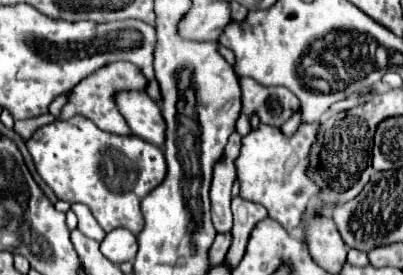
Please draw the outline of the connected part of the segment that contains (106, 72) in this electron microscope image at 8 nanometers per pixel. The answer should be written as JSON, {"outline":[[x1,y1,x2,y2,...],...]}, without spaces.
{"outline":[[112,62,108,66,102,66,100,70,96,70,94,74,90,74,88,78,84,78,78,86,72,88,70,94,70,102,64,106,64,110,60,112,58,118,72,118,76,114,82,114,86,118,90,118,100,130,106,132,114,132,114,134,130,134,128,124,124,124,124,118,120,116,120,112,116,110,116,104,112,102,116,90,144,90,146,86,146,78,144,74,140,74,140,70,136,66,132,66,130,62]]}

